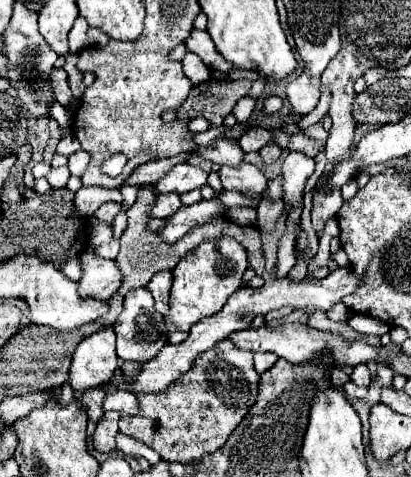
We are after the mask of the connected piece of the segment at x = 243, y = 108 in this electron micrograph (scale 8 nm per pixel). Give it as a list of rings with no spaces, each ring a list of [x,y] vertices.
[[[244,96],[244,98],[236,104],[236,108],[232,110],[232,114],[236,116],[238,122],[246,122],[246,120],[250,118],[252,110],[254,110],[254,104],[256,104],[256,100],[254,100],[252,96]]]

